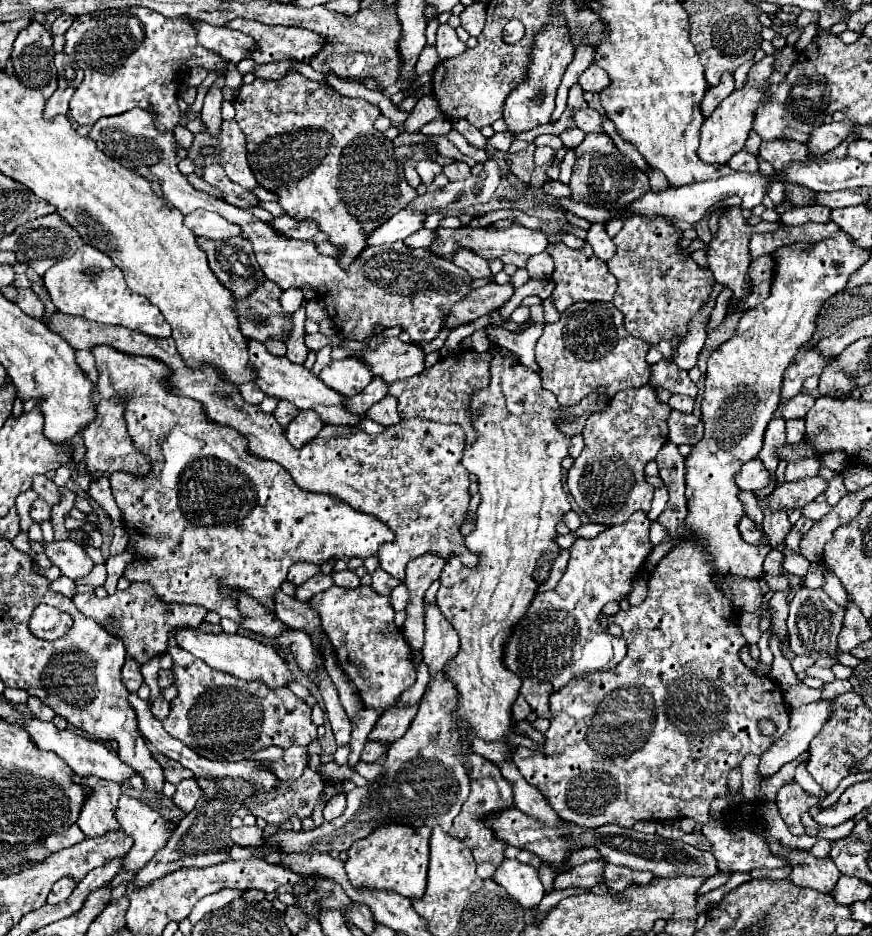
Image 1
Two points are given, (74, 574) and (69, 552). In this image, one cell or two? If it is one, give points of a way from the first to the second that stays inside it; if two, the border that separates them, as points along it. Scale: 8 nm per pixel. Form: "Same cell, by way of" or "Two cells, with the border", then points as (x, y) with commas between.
Same cell, by way of (76, 565)

